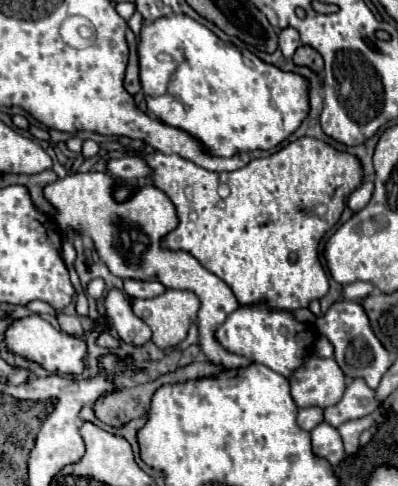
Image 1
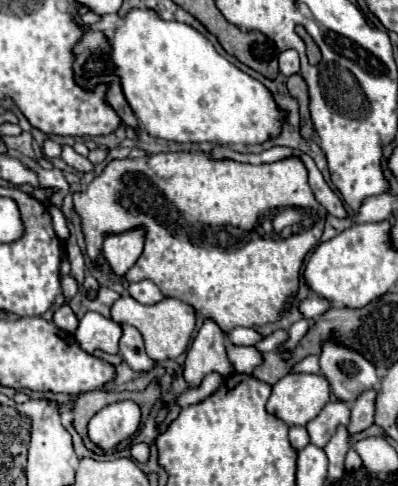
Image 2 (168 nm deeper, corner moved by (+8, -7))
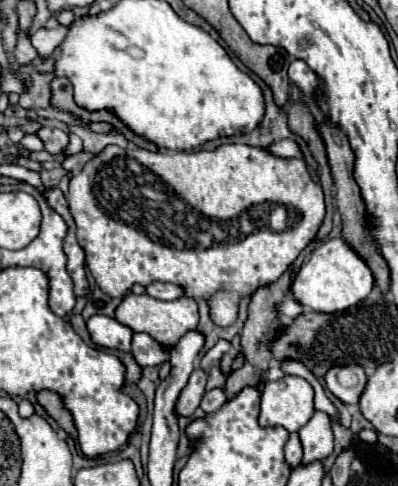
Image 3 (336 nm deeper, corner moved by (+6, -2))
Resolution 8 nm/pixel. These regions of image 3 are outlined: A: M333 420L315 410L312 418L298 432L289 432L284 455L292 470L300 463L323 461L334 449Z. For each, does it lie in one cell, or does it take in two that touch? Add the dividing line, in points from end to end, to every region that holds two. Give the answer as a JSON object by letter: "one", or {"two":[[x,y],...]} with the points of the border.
{"A":{"two":[[297,432],[301,443],[301,459],[303,461]]}}

